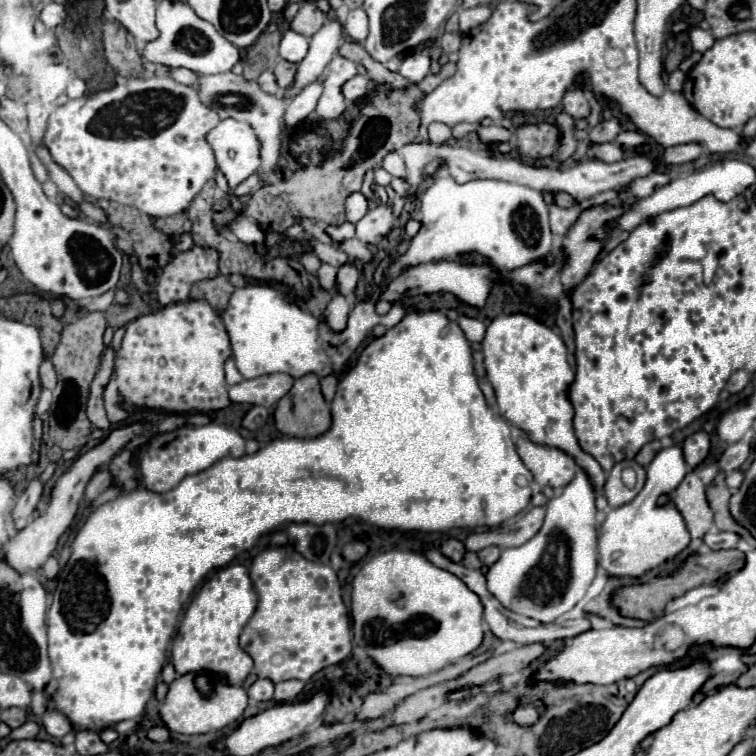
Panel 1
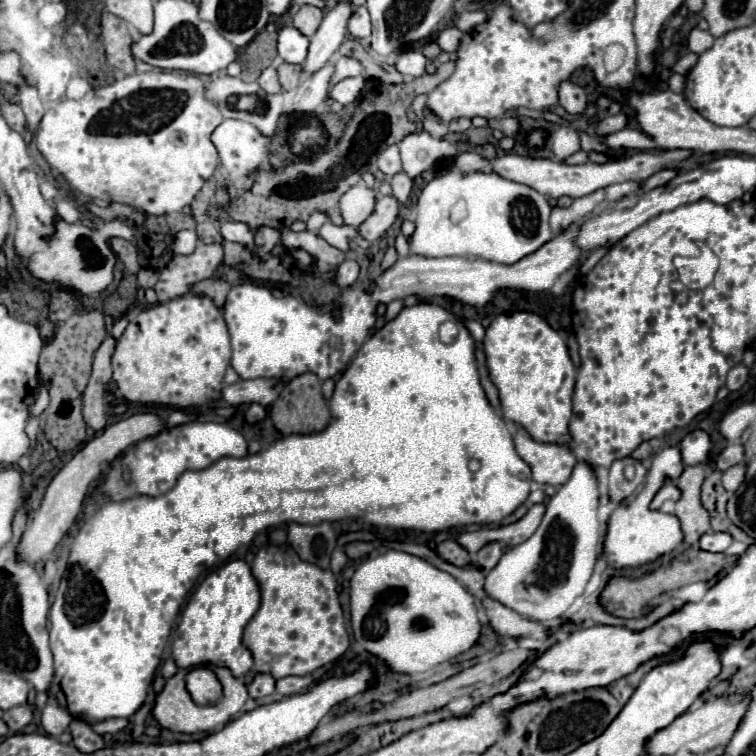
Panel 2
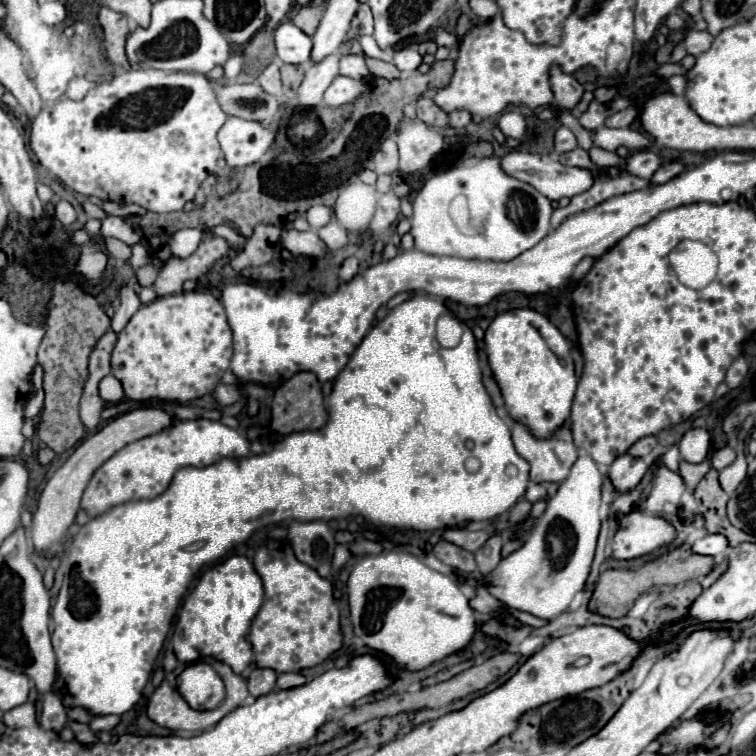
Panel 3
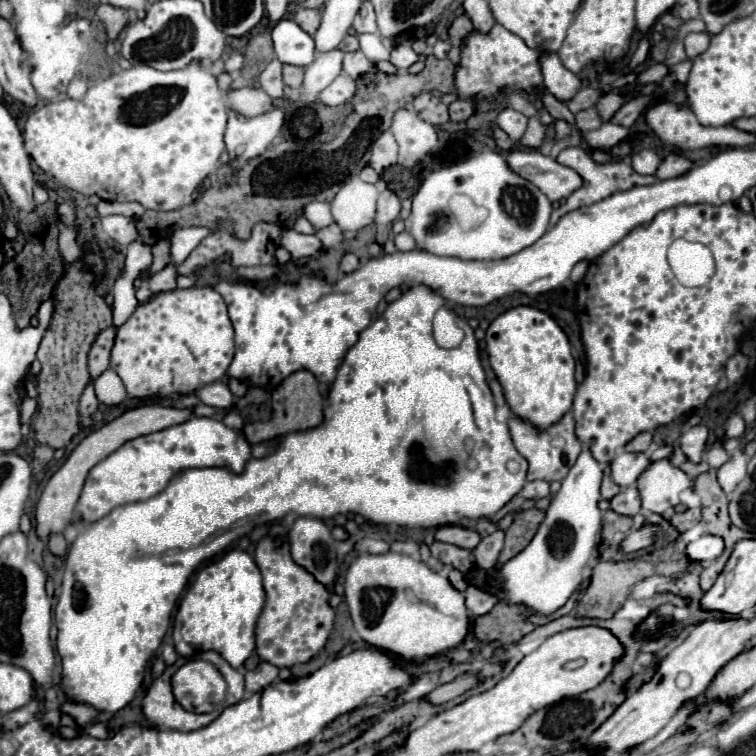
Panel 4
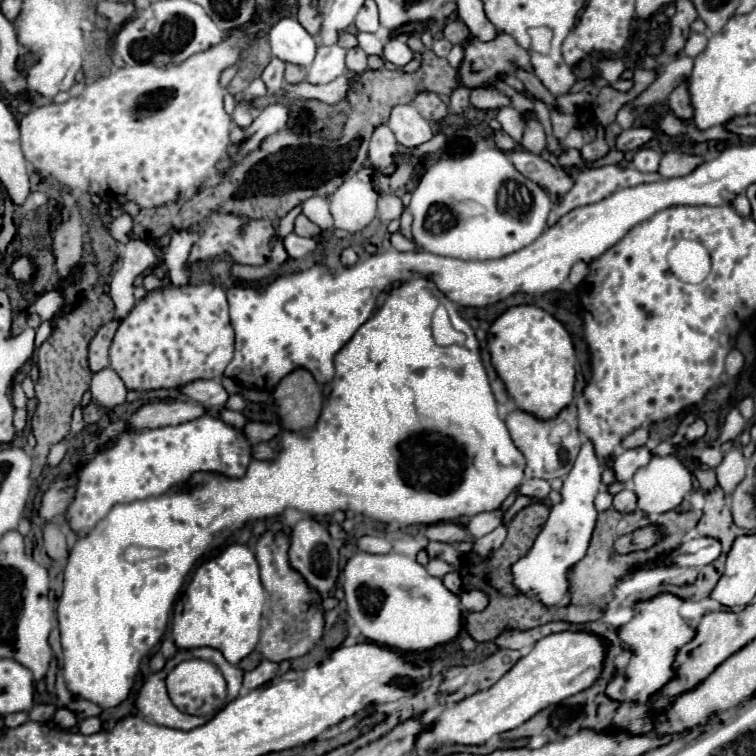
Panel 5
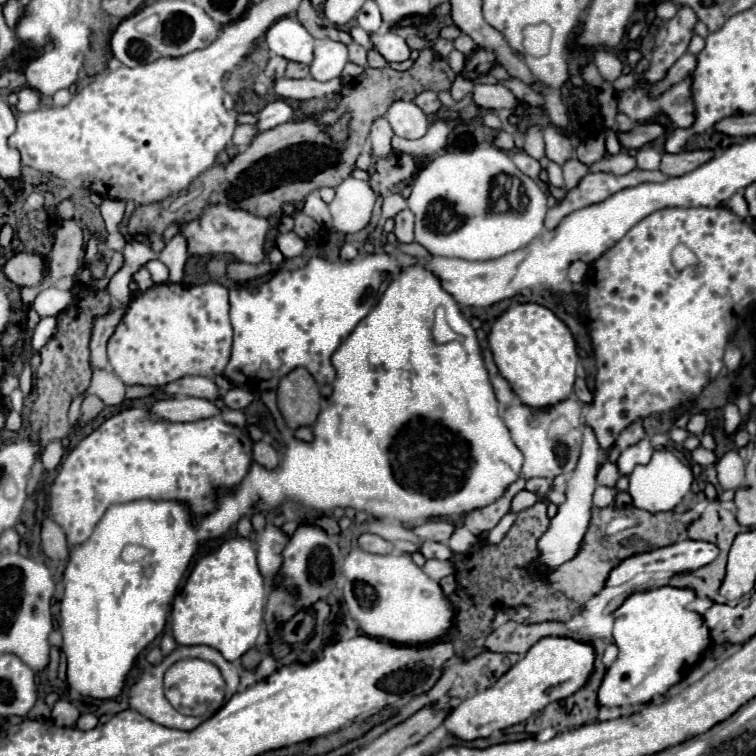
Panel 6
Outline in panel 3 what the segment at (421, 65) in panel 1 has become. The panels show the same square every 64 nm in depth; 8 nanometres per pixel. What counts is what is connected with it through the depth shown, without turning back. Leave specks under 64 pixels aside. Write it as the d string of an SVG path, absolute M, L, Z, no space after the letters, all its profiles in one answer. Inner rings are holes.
M410 44L410 46L404 46L404 48L396 50L394 64L402 72L416 72L420 68L420 64L422 64L422 58L418 54L418 46Z

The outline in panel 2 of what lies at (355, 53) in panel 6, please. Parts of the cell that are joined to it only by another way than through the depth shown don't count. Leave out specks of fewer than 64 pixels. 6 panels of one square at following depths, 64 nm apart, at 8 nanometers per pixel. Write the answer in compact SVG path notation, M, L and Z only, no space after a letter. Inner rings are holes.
M340 56L336 58L334 62L334 76L330 80L330 84L338 84L340 80L344 78L350 78L350 76L360 76L362 74L362 64L354 58L348 58L348 56Z

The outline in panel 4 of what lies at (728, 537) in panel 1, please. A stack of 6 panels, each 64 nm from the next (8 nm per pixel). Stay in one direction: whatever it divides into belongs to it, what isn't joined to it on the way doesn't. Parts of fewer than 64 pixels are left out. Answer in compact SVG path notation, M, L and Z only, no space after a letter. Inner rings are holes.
M706 534L698 540L694 540L692 544L688 544L686 554L692 562L710 562L714 558L718 558L724 550L724 540L720 536L712 536Z

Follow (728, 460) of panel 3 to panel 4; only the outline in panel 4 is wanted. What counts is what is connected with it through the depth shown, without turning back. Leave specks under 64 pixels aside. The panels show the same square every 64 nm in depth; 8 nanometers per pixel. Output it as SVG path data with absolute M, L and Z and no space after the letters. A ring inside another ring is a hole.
M716 444L714 448L710 448L706 454L704 454L704 460L712 466L712 468L720 468L722 464L726 464L730 458L730 452L726 452L720 444Z

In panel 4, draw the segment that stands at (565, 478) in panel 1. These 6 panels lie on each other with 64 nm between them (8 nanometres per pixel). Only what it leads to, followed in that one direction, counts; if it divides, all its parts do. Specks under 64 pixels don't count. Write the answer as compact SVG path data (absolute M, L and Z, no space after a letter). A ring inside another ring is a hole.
M566 414L560 422L556 422L548 430L538 430L530 422L526 422L518 416L512 416L508 426L510 426L510 434L512 434L516 450L528 460L528 480L546 480L546 482L562 480L568 474L568 470L574 466L574 462L582 450L580 442L576 440L576 434L574 434L572 414Z

